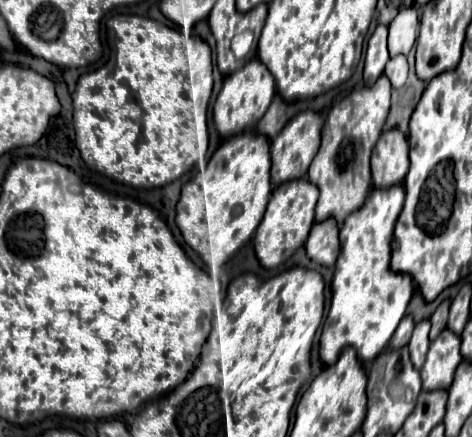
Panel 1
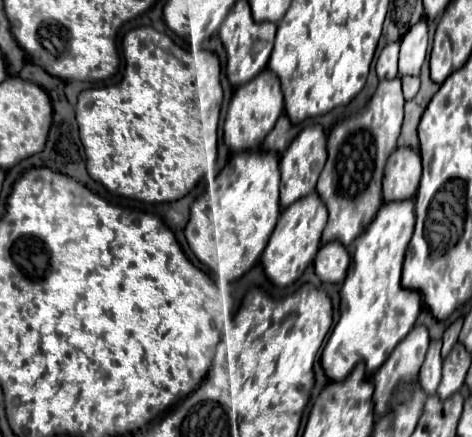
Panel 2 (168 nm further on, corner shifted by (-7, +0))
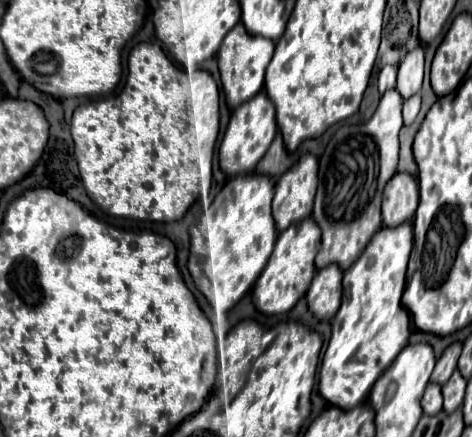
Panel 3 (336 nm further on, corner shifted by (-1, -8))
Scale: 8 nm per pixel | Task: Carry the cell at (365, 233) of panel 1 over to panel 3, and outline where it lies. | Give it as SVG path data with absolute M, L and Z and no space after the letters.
M403 222L397 228L383 226L369 240L363 254L343 274L343 302L331 320L333 334L321 360L321 396L337 408L361 404L377 376L405 348L411 334L409 312L401 306L405 270L413 246L413 226Z

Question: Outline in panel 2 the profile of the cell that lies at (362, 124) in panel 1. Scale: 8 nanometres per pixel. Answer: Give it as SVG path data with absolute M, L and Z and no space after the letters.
M381 80L369 104L351 118L351 126L341 126L341 122L333 126L327 140L329 158L317 184L317 194L329 210L329 222L323 230L321 244L337 240L343 246L349 246L359 234L363 234L367 224L375 218L375 212L381 208L383 168L391 152L397 148L403 104L401 80Z

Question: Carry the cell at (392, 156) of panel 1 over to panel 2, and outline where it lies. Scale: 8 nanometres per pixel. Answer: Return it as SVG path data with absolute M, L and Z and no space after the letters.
M397 148L385 166L383 200L411 200L421 180L421 156L411 148Z

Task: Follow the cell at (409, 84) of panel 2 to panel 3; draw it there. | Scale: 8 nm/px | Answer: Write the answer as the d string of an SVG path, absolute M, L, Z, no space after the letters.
M415 94L415 96L411 96L403 102L403 120L405 120L405 124L411 124L415 120L415 116L419 114L419 108L421 108L421 96L419 94Z

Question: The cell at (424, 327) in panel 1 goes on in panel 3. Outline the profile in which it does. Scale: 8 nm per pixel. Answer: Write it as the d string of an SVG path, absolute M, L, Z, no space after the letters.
M429 382L425 392L423 392L423 398L421 398L421 406L423 406L423 412L433 416L441 410L443 406L443 398L441 398L441 386L435 384L435 382Z

